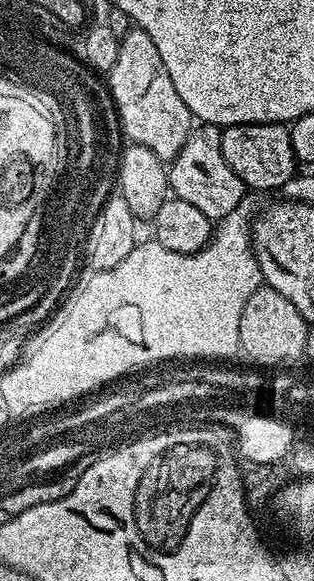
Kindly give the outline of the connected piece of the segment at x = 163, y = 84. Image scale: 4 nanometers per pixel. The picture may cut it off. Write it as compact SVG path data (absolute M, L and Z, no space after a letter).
M132 26L129 33L119 40L117 65L109 73L109 90L119 114L122 134L136 146L149 149L164 163L175 159L189 137L193 126L191 110L181 101L177 89L173 89L173 77L153 45L153 37L139 27Z

